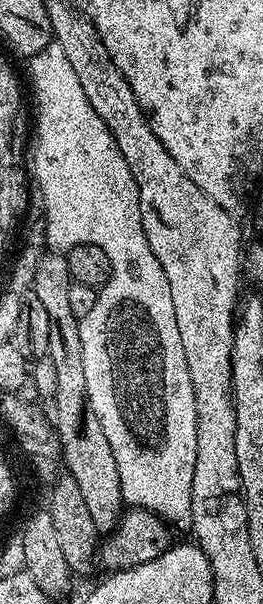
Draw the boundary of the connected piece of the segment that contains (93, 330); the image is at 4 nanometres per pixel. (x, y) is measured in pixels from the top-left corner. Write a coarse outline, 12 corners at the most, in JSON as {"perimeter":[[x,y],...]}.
{"perimeter":[[61,45],[26,64],[46,246],[123,503],[191,513],[197,405],[137,185]]}

